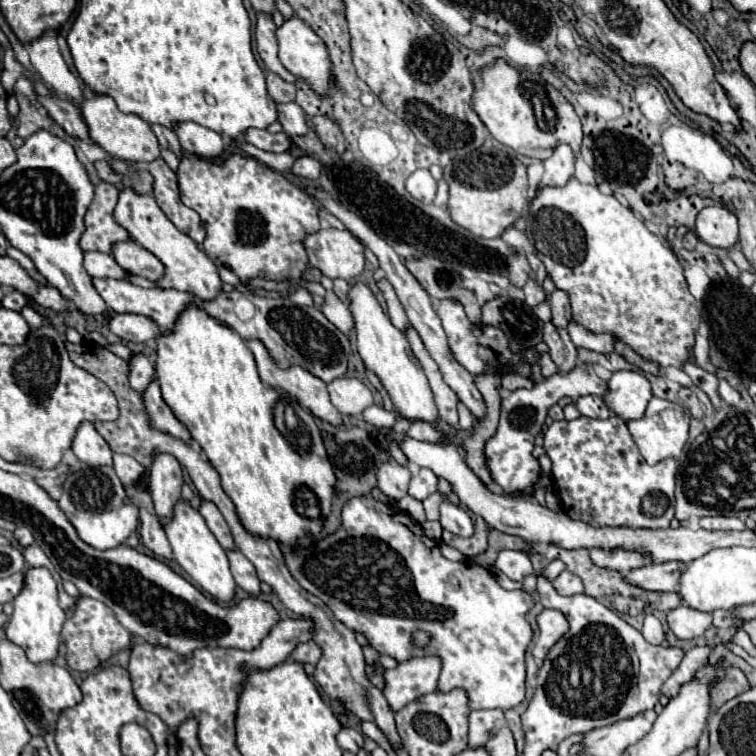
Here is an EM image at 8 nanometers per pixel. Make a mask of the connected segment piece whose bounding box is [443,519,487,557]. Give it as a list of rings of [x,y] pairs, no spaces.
[[[483,519],[475,521],[475,533],[465,539],[465,537],[457,537],[449,531],[443,531],[443,543],[453,545],[455,549],[459,549],[465,557],[475,557],[479,553],[483,553],[487,549],[487,523]]]

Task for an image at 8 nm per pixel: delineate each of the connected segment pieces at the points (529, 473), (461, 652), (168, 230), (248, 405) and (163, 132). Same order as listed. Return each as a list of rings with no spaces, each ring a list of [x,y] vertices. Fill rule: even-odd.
[[[583,363],[577,365],[573,371],[569,371],[569,375],[551,375],[549,379],[535,383],[533,389],[517,389],[505,395],[501,401],[501,419],[497,433],[485,445],[485,455],[495,483],[499,483],[507,493],[513,493],[517,489],[529,489],[533,483],[537,483],[541,469],[531,451],[535,445],[535,437],[539,435],[545,423],[549,407],[553,407],[561,397],[573,397],[573,399],[581,395],[605,397],[605,383],[607,381],[597,377],[593,365]]]
[[[355,497],[343,507],[343,525],[341,525],[341,529],[337,529],[337,533],[321,539],[315,547],[307,549],[307,553],[303,553],[303,555],[293,555],[293,557],[291,557],[291,553],[289,553],[289,557],[285,555],[285,563],[287,563],[287,569],[291,571],[291,575],[299,581],[299,585],[303,589],[313,593],[321,601],[325,601],[325,605],[335,613],[335,617],[339,621],[343,621],[353,631],[363,633],[379,653],[387,653],[397,661],[405,661],[405,659],[411,659],[411,657],[423,657],[423,655],[439,655],[443,659],[443,671],[441,671],[439,687],[437,687],[439,691],[451,691],[455,687],[465,689],[471,709],[503,709],[503,711],[507,711],[507,709],[517,707],[519,703],[523,703],[523,699],[525,699],[525,677],[527,677],[525,651],[527,651],[527,647],[529,647],[529,643],[533,639],[533,627],[527,621],[527,613],[535,605],[531,595],[525,593],[525,591],[507,591],[507,589],[503,589],[495,581],[495,577],[491,575],[489,569],[477,569],[479,565],[473,563],[473,561],[455,563],[455,561],[445,559],[441,555],[441,551],[439,551],[439,545],[433,539],[429,539],[423,533],[423,527],[417,521],[413,521],[407,513],[403,513],[399,509],[393,509],[391,505],[385,505],[385,503],[381,503],[381,501],[373,499],[373,497]],[[417,631],[427,631],[429,633],[429,643],[423,649],[413,643],[413,635]]]
[[[125,185],[119,191],[119,201],[113,211],[113,219],[117,225],[129,231],[133,241],[137,241],[141,247],[151,251],[165,265],[165,275],[161,281],[157,281],[159,287],[189,291],[201,299],[213,299],[221,291],[217,265],[197,247],[193,239],[189,239],[189,235],[179,231],[165,217],[165,213],[161,211],[161,207],[157,207],[157,201],[153,199],[151,193],[137,193],[131,185]]]
[[[187,307],[173,331],[157,337],[157,379],[165,403],[201,445],[217,473],[221,471],[221,487],[235,501],[237,517],[251,535],[293,545],[297,539],[317,535],[323,529],[323,521],[331,515],[337,477],[333,475],[321,431],[309,409],[259,379],[253,353],[233,329],[209,317],[201,307]]]
[[[151,125],[151,127],[153,127],[153,133],[155,133],[157,139],[159,139],[159,145],[175,151],[177,157],[181,157],[181,145],[179,145],[177,135],[175,135],[173,131],[169,131],[167,127],[157,127],[157,125]]]

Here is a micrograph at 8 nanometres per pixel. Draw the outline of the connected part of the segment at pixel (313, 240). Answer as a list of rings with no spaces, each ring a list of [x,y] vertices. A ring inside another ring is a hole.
[[[321,229],[305,239],[309,261],[331,279],[353,279],[365,269],[365,247],[347,229]]]

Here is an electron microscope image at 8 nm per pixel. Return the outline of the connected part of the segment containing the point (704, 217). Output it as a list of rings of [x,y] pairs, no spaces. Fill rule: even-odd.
[[[713,205],[713,207],[705,207],[699,215],[697,215],[697,223],[695,223],[695,231],[693,231],[701,241],[709,243],[711,247],[721,247],[727,249],[731,247],[737,237],[737,217],[723,205]]]

